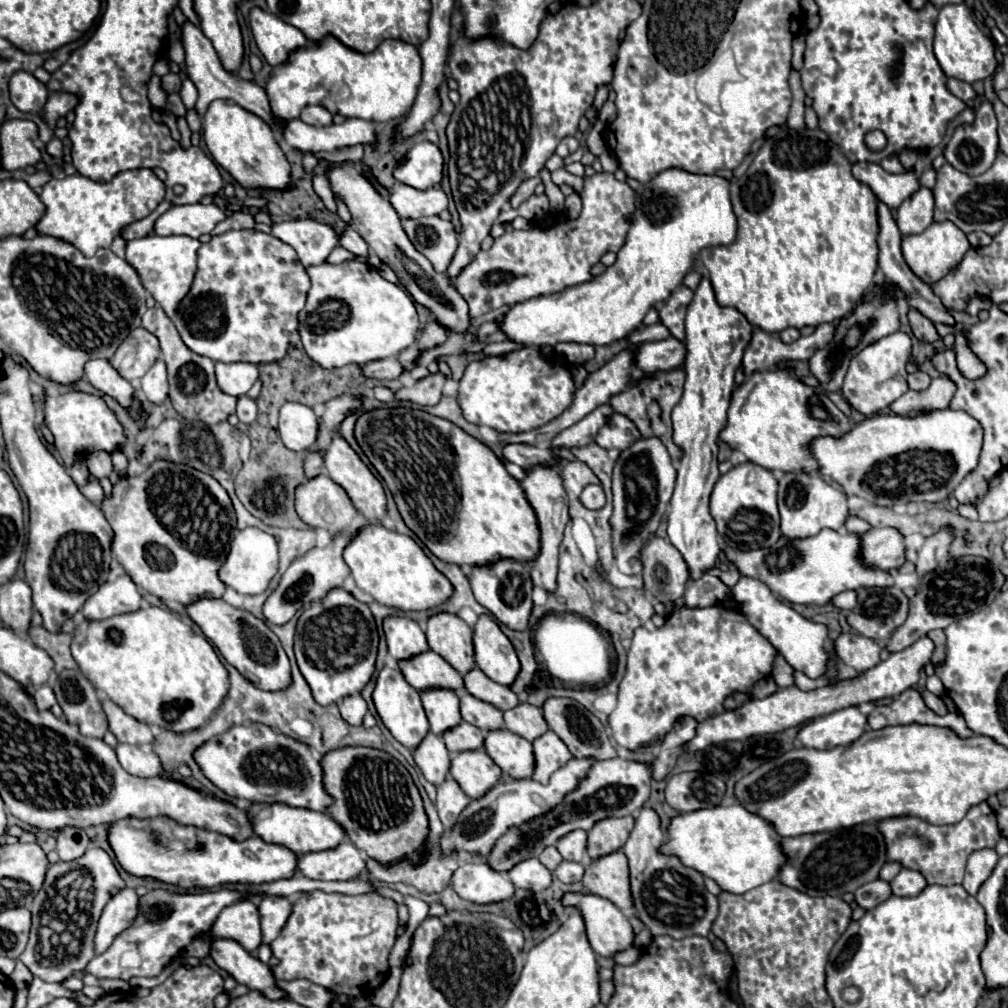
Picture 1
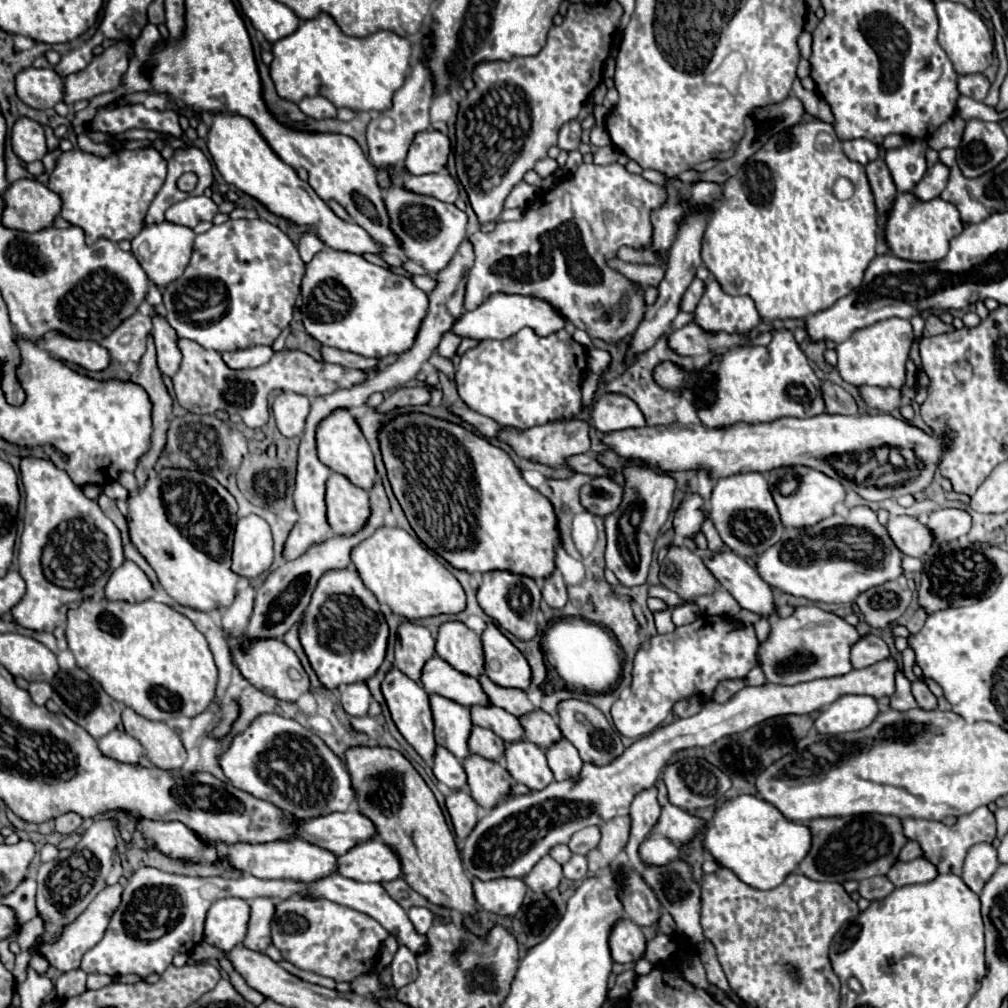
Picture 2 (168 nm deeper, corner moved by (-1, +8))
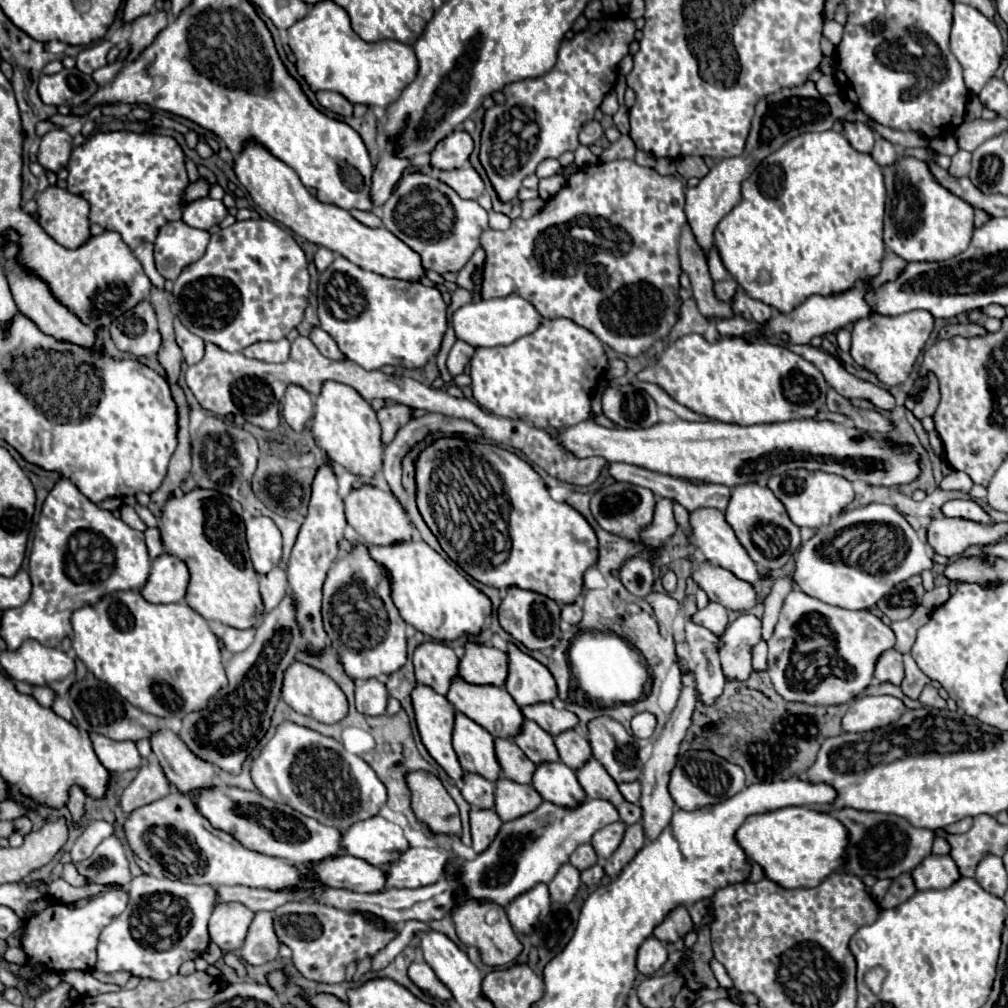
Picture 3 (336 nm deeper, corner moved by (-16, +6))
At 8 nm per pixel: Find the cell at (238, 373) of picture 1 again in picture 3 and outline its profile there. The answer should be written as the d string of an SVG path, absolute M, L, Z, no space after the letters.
M286 338L278 342L256 342L244 350L246 358L256 358L262 362L286 362L290 354L290 342Z

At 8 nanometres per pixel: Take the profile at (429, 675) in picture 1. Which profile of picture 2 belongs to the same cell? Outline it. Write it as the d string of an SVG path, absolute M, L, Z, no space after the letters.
M433 656L433 660L425 664L421 682L427 694L439 694L467 708L489 706L489 698L483 692L479 680L457 672L455 668L445 664L445 660L441 660L439 656Z

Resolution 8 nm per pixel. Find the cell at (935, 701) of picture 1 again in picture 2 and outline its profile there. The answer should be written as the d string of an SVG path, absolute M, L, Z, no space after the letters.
M923 680L913 682L913 696L917 700L917 706L923 710L935 710L937 708L937 698L931 694L927 684Z

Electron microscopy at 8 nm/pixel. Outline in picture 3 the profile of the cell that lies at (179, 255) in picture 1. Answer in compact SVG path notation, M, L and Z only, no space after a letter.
M182 220L168 222L158 230L154 242L154 260L166 280L176 280L184 268L204 256L210 234L196 230Z

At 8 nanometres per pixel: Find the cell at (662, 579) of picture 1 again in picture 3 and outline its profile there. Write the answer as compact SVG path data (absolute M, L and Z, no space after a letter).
M706 560L698 562L690 576L708 594L710 602L722 604L724 608L748 610L756 604L756 590L748 582Z

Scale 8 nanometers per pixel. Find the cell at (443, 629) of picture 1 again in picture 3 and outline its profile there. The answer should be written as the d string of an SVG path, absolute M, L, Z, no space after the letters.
M470 640L464 646L464 656L460 658L458 674L470 684L504 686L508 674L508 658L504 652L492 646Z

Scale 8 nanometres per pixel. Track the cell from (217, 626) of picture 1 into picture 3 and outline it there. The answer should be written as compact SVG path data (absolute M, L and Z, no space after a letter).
M294 660L292 666L288 666L288 670L284 672L280 698L288 706L292 706L296 712L312 716L312 718L316 718L318 722L324 722L324 724L336 724L348 714L346 696L336 686L336 682L332 678L328 678L328 674L320 674L320 670L304 664L304 662L298 662L298 660Z

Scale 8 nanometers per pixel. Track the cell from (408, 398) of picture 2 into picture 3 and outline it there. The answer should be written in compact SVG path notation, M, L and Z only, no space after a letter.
M388 404L382 410L376 412L378 414L378 422L382 426L382 442L390 442L396 434L398 428L402 428L412 416L414 416L414 408L404 406L404 404Z

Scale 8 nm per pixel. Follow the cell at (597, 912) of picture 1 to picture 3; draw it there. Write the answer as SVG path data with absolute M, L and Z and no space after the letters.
M650 936L650 938L646 938L646 940L640 944L640 948L638 948L636 968L638 968L644 976L650 976L650 974L654 974L656 970L662 968L662 964L666 962L666 958L668 958L666 946L664 946L658 938Z

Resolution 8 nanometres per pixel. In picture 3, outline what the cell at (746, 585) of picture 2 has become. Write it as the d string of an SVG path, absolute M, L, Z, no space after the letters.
M714 508L696 510L690 514L690 524L692 524L692 534L694 534L694 544L702 550L702 554L708 562L730 570L734 576L738 576L744 582L752 582L752 586L760 584L758 566L756 566L756 562L752 562L752 558L748 558L748 552L740 546L734 530L724 520L724 512L714 510Z

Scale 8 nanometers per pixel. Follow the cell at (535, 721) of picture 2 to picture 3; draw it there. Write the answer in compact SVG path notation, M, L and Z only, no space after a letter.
M564 730L564 734L554 736L556 750L560 760L570 766L572 770L580 768L592 754L592 748L584 736L580 736L576 730Z

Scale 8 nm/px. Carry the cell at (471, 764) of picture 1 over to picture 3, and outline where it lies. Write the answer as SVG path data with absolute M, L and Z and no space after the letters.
M500 776L500 782L496 782L494 810L504 822L532 812L540 802L542 796L530 784L520 786L518 782L512 782L504 776Z

